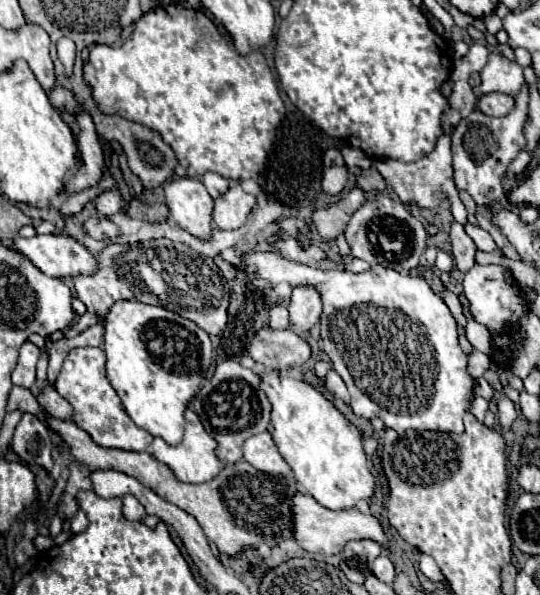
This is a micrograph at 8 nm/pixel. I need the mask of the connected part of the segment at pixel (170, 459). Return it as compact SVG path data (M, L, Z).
M189 409L185 411L185 433L183 433L181 443L179 445L169 445L161 437L155 437L153 443L151 443L151 455L159 463L167 465L173 471L173 475L179 481L183 481L183 483L203 483L203 481L209 481L223 467L223 463L215 455L213 439L205 433L205 429L201 427L201 421L197 419L197 415L193 411L189 411Z

